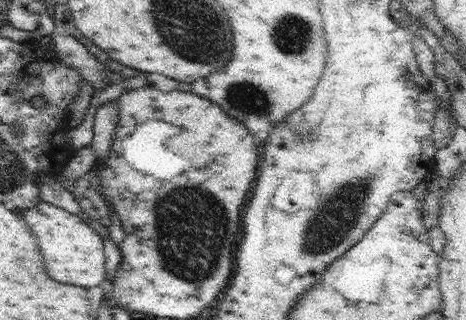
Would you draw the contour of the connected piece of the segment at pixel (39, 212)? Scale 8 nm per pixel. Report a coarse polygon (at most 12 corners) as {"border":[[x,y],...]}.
{"border":[[41,200],[23,212],[57,282],[105,280],[104,240]]}

